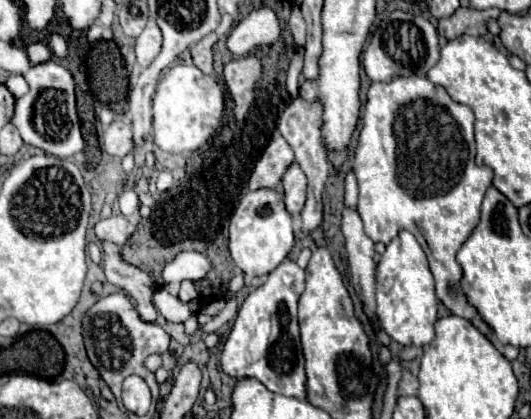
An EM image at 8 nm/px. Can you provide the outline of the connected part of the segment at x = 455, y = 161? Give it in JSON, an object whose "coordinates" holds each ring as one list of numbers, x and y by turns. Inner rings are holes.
{"coordinates":[[399,76,391,82,373,82,367,90,367,102,363,110,363,126,357,138,357,150,353,158,353,170,359,182,357,212,365,224,365,234,373,242,387,244,399,230,409,230,423,246,437,286,437,298,445,308,469,320,483,336,491,338,489,324,479,316,477,308,469,304,461,288,463,268,455,254,459,246,471,236,479,224,479,210,487,188,491,186,491,168,479,168,475,164,475,138,473,138,473,112,449,98,445,88,435,86,425,76]]}

